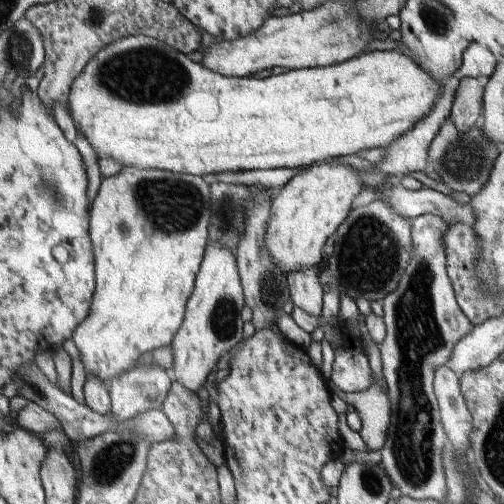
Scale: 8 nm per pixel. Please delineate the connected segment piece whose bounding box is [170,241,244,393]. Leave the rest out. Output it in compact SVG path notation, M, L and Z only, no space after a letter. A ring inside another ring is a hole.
M220 241L211 242L199 276L196 277L195 290L187 302L183 324L170 344L173 350L172 378L176 378L193 393L200 390L220 357L242 340L240 308L244 306L244 296L236 257Z

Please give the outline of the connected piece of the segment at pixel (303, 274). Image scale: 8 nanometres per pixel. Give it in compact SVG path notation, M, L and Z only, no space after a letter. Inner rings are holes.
M302 267L287 273L291 298L295 307L301 308L308 316L320 317L323 311L323 281L315 267Z

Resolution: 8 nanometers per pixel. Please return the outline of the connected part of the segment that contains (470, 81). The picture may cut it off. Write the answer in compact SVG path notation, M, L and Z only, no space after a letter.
M464 77L459 81L451 104L450 118L463 133L481 121L485 88L474 77Z

